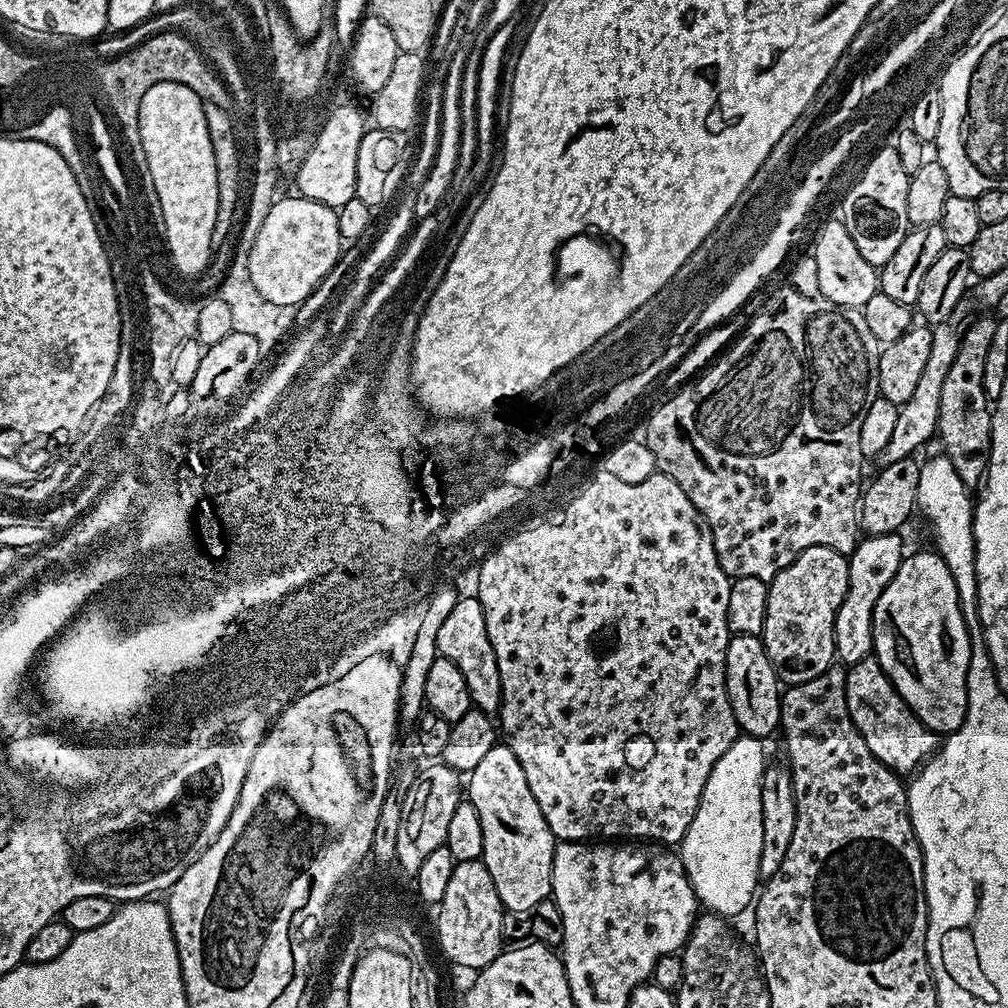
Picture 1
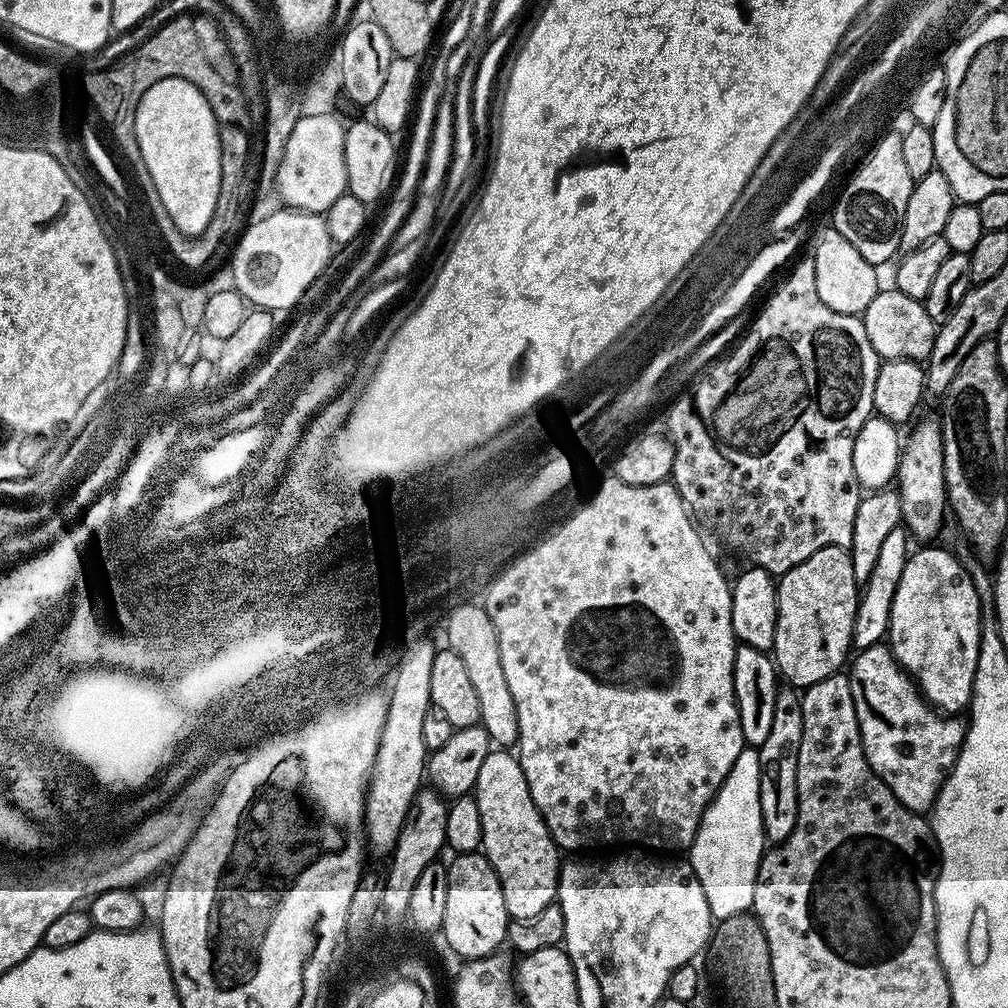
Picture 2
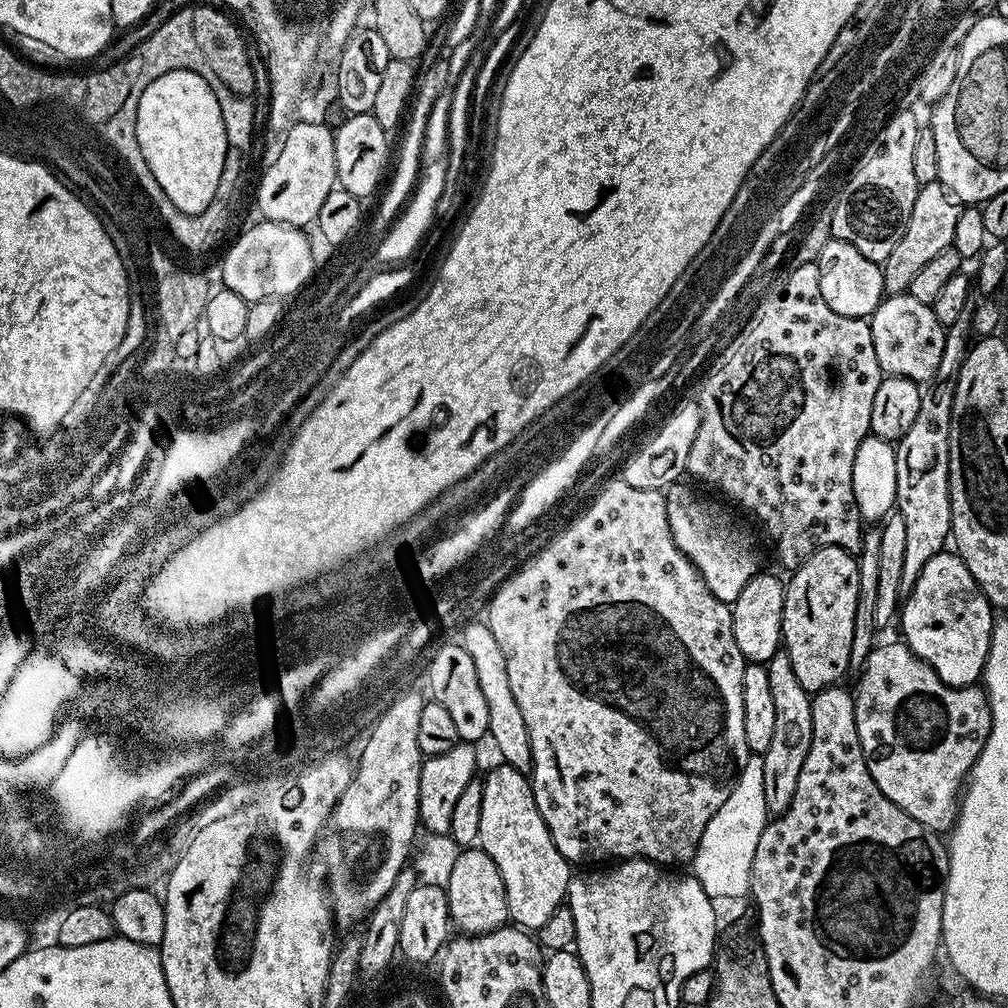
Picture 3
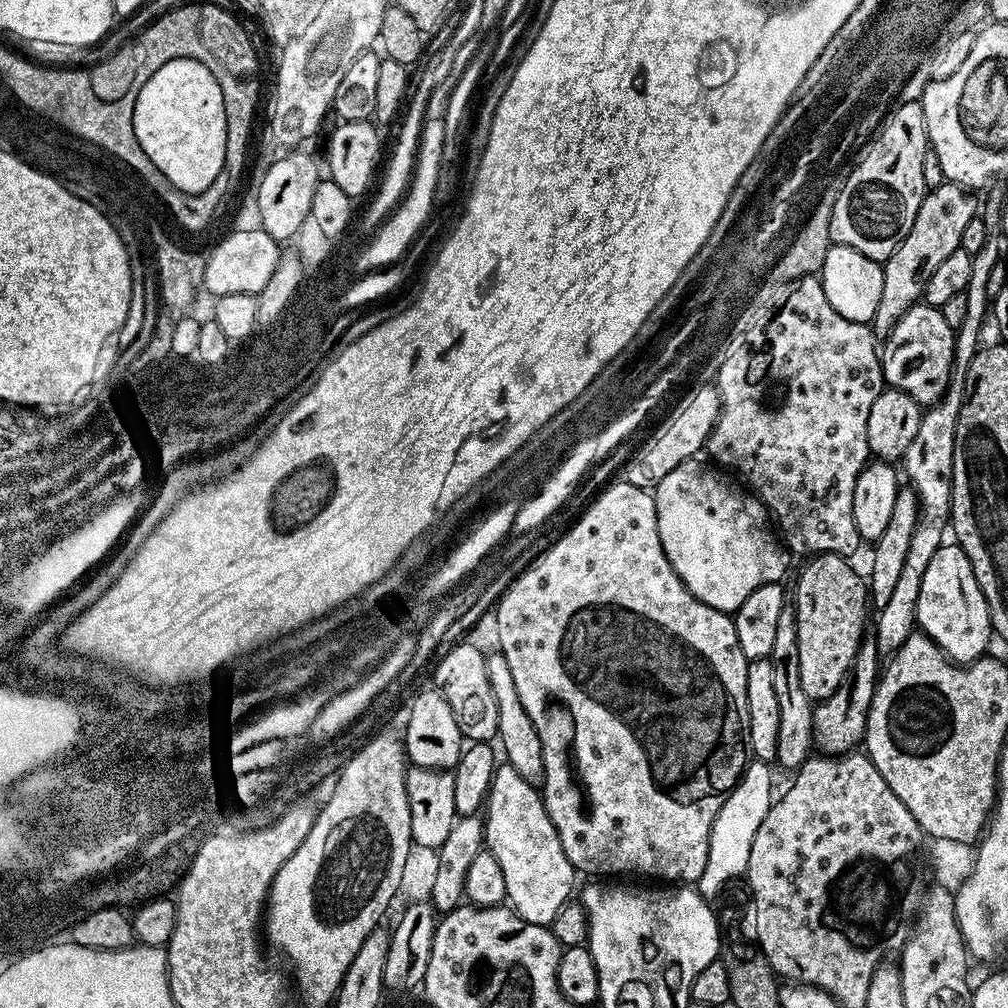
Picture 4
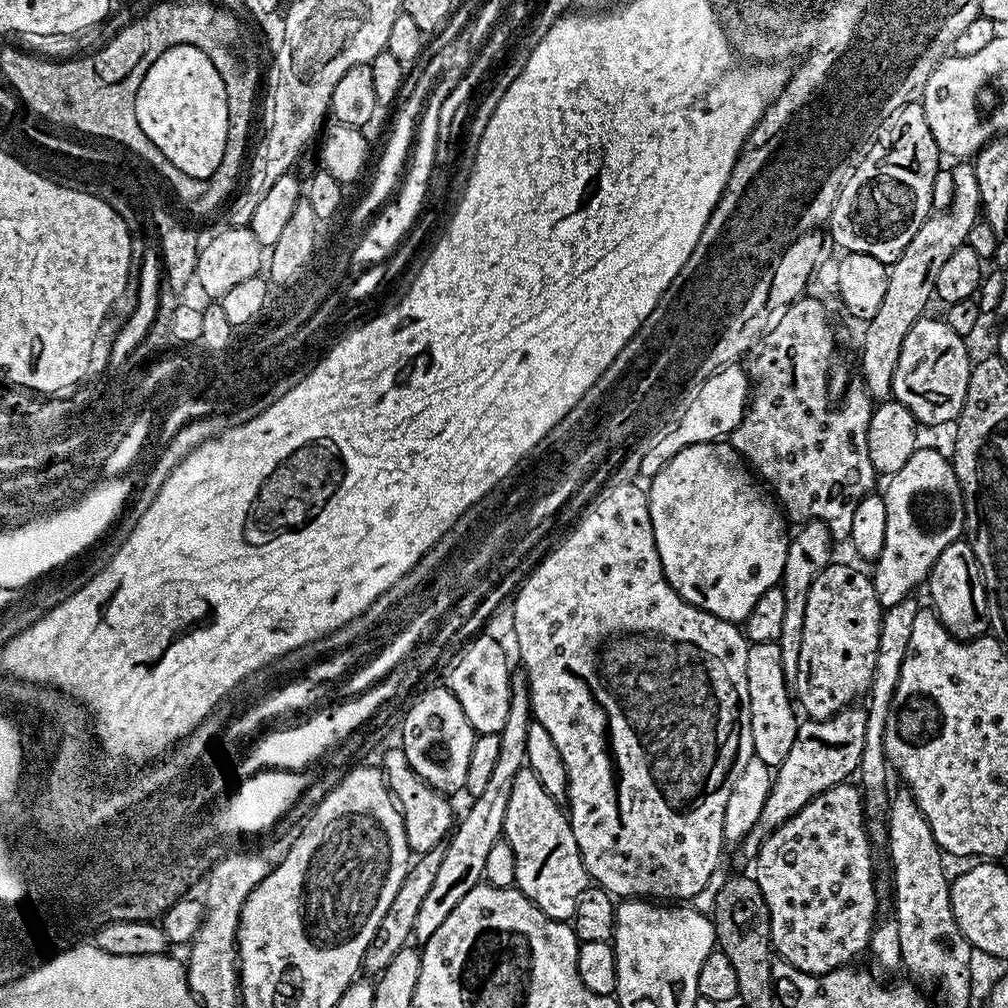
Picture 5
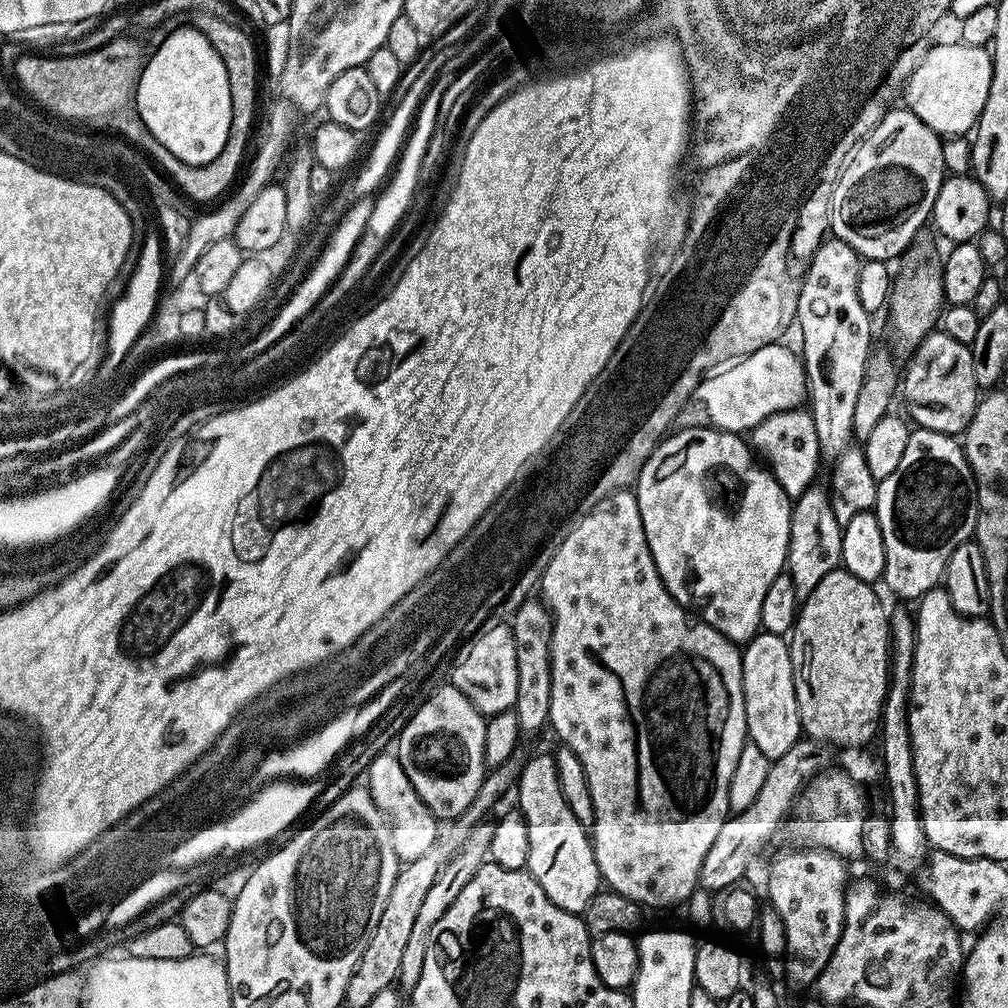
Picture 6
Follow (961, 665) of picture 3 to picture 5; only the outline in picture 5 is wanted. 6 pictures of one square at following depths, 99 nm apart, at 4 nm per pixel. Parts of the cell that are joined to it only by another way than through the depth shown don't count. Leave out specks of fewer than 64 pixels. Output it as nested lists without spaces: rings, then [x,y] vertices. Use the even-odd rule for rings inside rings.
[[[967,539],[950,542],[950,546],[946,546],[942,554],[938,554],[938,562],[934,562],[932,571],[928,574],[927,588],[928,596],[932,599],[931,607],[952,635],[962,640],[972,640],[975,636],[983,636],[989,631],[984,576],[980,572],[978,558],[974,558],[974,550]]]

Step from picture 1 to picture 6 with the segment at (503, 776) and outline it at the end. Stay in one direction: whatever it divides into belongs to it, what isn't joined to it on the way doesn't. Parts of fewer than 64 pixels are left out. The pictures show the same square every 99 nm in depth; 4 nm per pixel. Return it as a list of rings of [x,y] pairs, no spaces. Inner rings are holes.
[[[529,755],[519,781],[515,785],[515,794],[520,799],[518,811],[523,816],[524,828],[528,831],[530,854],[528,855],[526,871],[536,879],[538,886],[542,886],[542,890],[546,890],[546,898],[550,898],[550,902],[554,902],[554,906],[558,906],[567,912],[583,914],[590,906],[592,899],[595,898],[596,893],[601,891],[602,881],[598,870],[598,862],[594,858],[589,833],[578,822],[578,818],[574,818],[570,806],[566,806],[566,798],[562,798],[562,786],[558,778],[555,755]]]

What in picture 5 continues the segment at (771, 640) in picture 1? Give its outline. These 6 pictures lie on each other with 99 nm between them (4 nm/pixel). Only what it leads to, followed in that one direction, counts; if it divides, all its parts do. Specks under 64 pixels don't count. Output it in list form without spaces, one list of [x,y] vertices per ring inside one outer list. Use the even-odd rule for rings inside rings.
[[[848,564],[828,565],[806,598],[806,626],[802,626],[802,654],[798,654],[798,678],[794,700],[810,720],[825,720],[856,700],[872,687],[872,675],[878,654],[878,634],[882,609],[871,575]]]

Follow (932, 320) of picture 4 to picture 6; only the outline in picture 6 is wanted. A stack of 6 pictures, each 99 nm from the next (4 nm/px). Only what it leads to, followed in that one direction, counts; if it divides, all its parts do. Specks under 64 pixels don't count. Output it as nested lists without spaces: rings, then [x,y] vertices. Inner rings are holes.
[[[933,330],[925,340],[911,353],[908,369],[902,372],[902,400],[908,403],[907,415],[912,415],[913,425],[929,428],[947,436],[959,437],[968,428],[970,418],[974,418],[976,401],[978,399],[978,385],[974,378],[974,358],[969,345],[957,342],[942,330]]]

